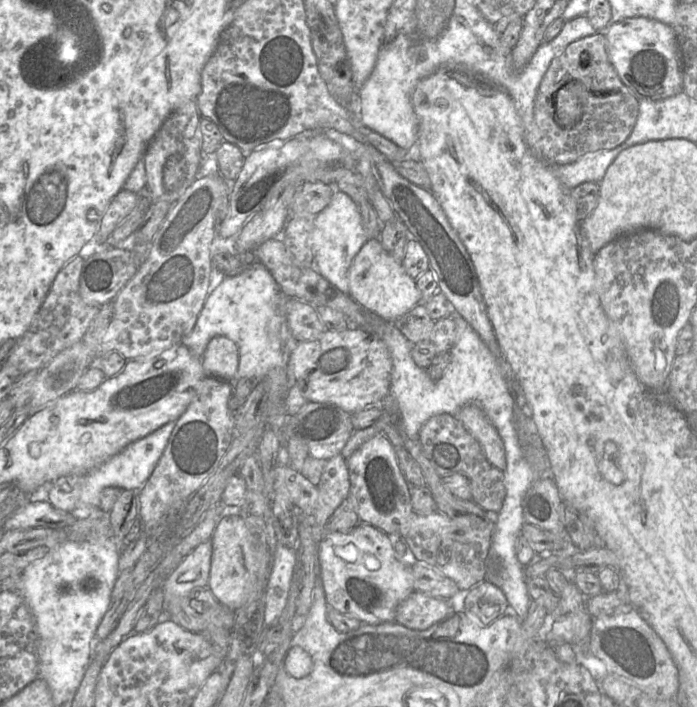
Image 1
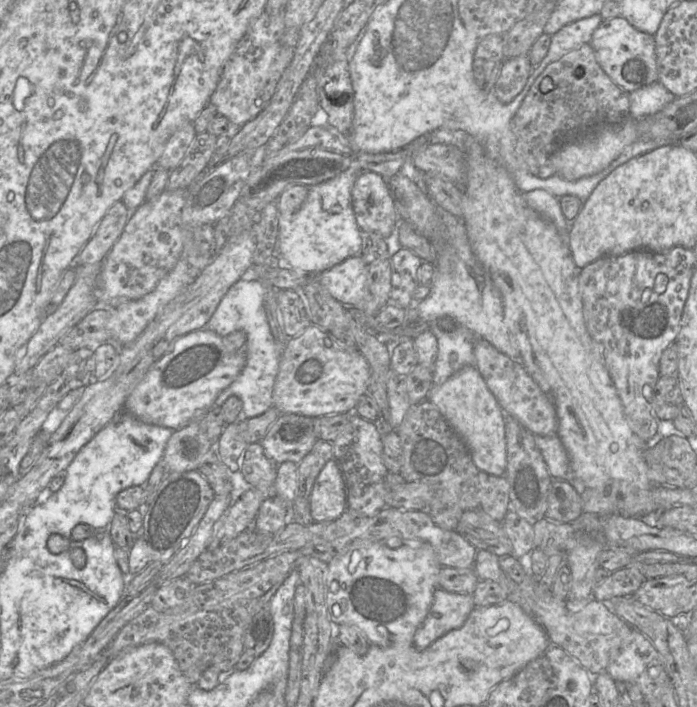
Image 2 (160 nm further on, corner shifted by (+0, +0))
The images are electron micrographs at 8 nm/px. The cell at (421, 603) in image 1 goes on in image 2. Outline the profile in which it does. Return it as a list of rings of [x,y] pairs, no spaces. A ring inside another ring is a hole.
[[[437,588],[429,612],[414,634],[414,647],[424,650],[449,631],[460,628],[474,608],[471,594]]]

